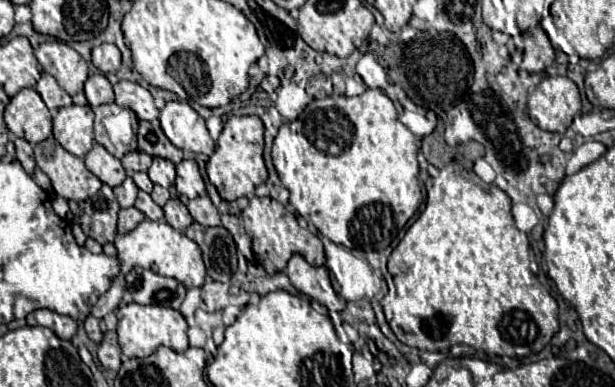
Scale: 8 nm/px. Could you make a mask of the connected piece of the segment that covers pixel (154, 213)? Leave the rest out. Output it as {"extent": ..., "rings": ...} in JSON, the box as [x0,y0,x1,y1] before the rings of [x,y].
{"extent":[135,192,163,220],"rings":[[[139,192],[137,194],[137,202],[135,202],[135,208],[141,210],[149,220],[163,220],[163,210],[153,202],[153,198],[147,194],[147,192]]]}

